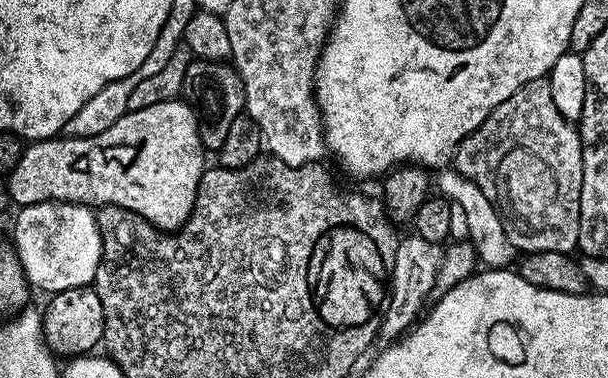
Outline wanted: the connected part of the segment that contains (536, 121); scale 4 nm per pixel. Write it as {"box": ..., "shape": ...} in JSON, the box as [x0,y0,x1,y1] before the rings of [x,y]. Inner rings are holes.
{"box":[454,79,584,253],"shape":[[[547,79],[535,80],[526,86],[522,86],[514,94],[510,94],[510,98],[506,98],[506,102],[502,102],[502,106],[498,106],[489,112],[487,118],[482,122],[482,126],[475,128],[470,135],[458,146],[454,157],[455,171],[460,172],[470,182],[474,182],[478,186],[478,190],[482,190],[482,194],[486,194],[486,198],[490,198],[492,207],[500,216],[502,226],[506,230],[506,238],[510,238],[512,245],[521,253],[545,252],[546,250],[554,250],[555,252],[575,253],[578,248],[578,234],[580,233],[580,195],[582,194],[582,174],[584,173],[584,163],[582,162],[583,146],[580,144],[580,133],[577,125],[565,118],[558,110],[558,106],[554,104],[554,94],[550,90]]]}

